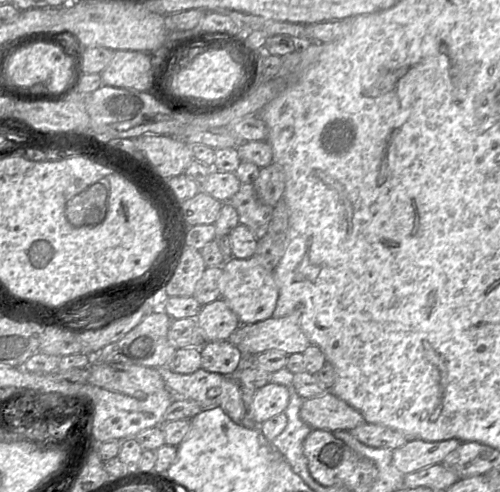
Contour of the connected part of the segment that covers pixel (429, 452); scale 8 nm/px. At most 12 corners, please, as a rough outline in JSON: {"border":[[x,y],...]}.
{"border":[[409,441],[392,451],[404,475],[441,463],[461,441]]}

